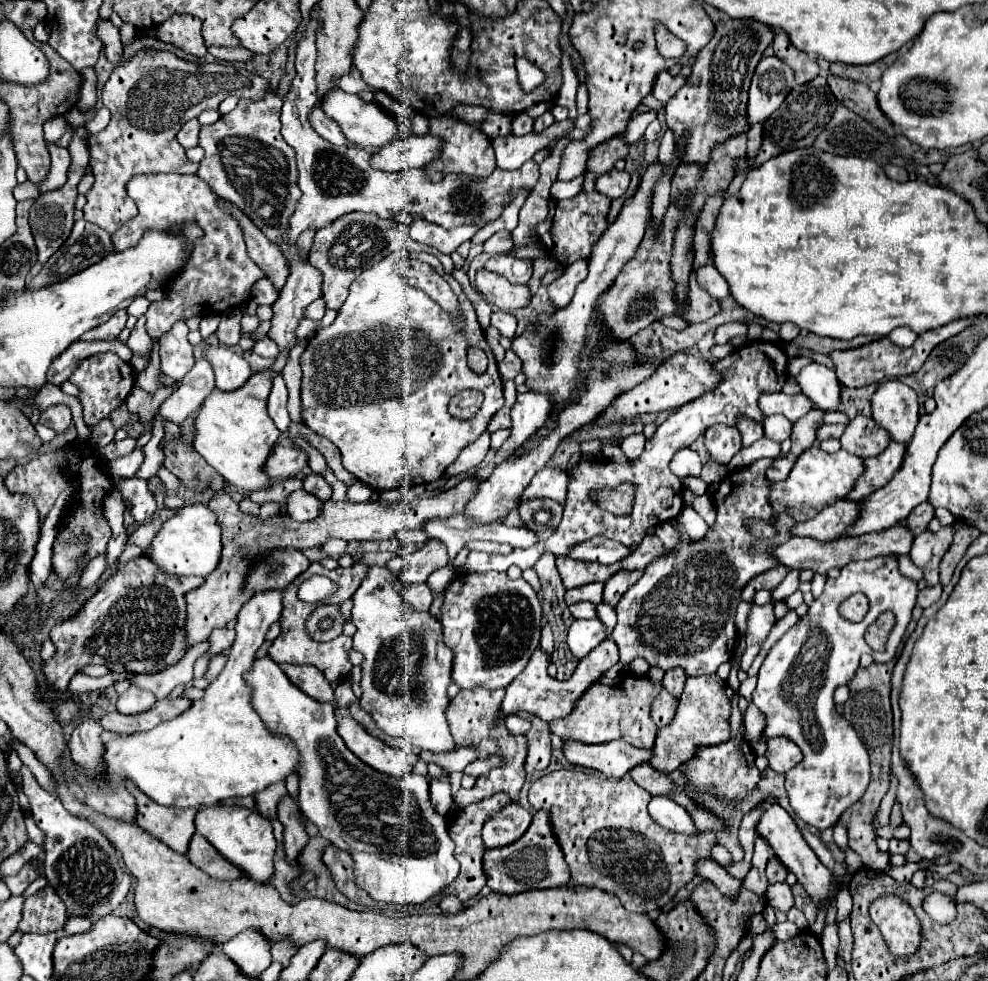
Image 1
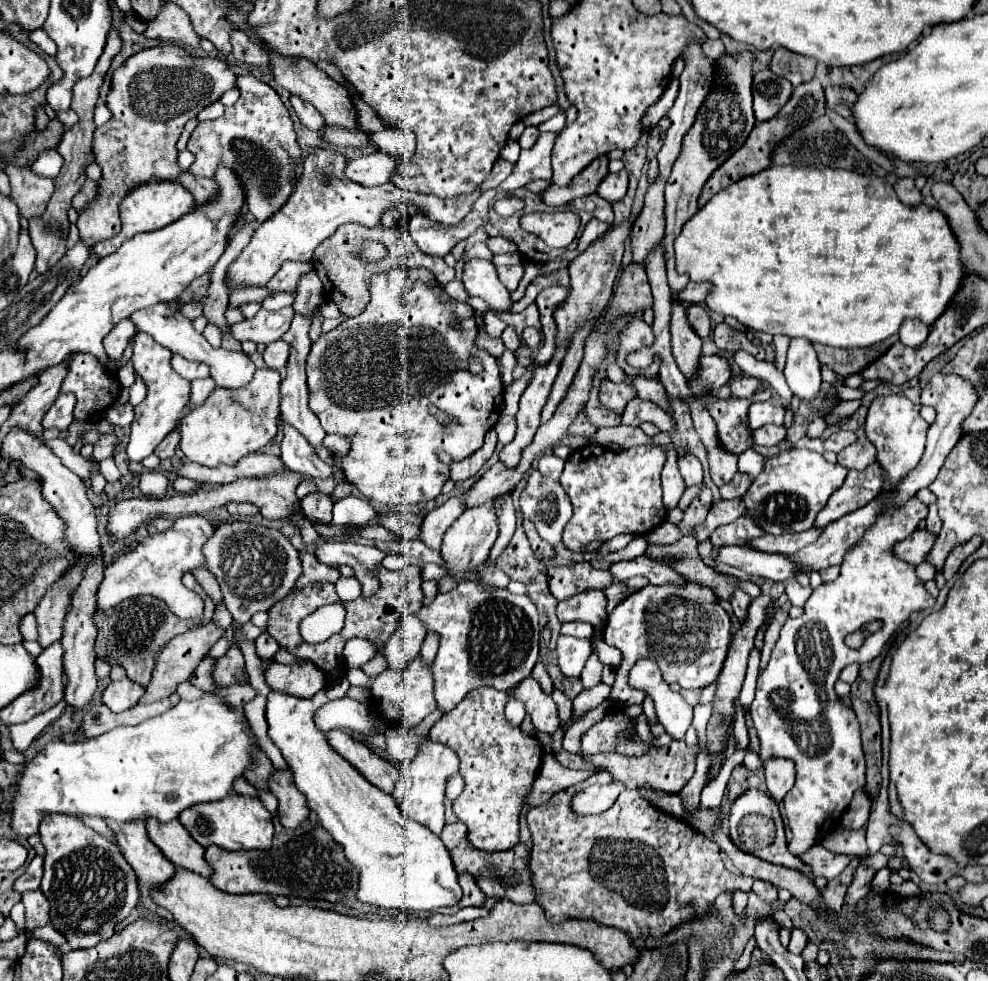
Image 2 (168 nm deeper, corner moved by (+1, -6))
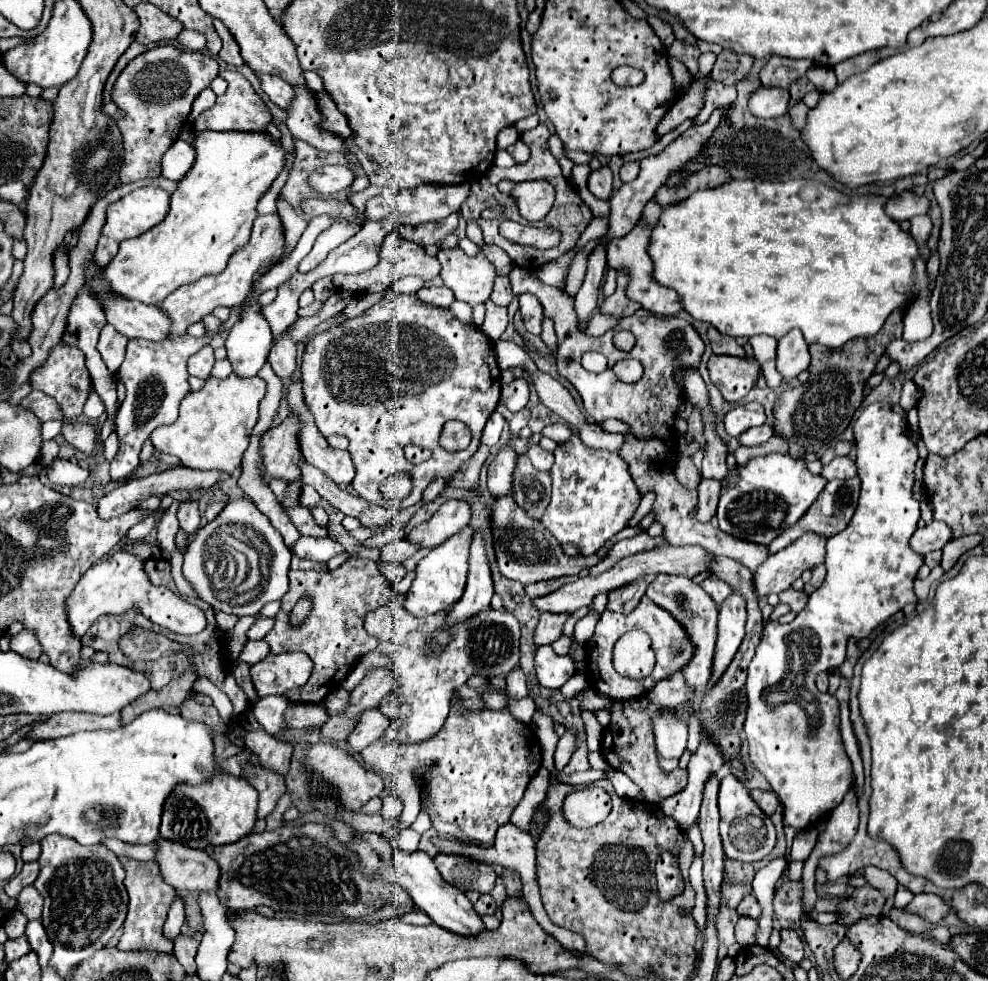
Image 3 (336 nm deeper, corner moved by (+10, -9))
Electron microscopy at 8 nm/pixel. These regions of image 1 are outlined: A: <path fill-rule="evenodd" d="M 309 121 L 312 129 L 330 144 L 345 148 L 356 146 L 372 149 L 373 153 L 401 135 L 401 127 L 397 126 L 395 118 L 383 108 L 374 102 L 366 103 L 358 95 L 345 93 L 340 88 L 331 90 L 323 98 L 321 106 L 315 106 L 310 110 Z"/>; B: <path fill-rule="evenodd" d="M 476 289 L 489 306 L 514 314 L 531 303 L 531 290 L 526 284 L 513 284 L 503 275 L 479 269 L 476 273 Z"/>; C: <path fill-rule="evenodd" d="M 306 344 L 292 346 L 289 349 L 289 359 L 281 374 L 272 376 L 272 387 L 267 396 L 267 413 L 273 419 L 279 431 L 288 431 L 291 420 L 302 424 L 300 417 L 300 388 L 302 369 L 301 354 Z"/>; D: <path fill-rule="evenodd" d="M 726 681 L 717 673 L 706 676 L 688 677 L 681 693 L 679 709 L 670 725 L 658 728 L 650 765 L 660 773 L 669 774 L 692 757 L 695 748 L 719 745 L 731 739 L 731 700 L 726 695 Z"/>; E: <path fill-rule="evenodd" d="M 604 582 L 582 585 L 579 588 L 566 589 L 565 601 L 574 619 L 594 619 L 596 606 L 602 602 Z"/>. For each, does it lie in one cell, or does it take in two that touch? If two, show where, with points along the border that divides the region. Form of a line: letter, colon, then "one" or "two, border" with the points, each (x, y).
A: two, border (320, 106), (338, 125), (343, 135), (352, 145)
B: one
C: two, border (281, 374), (287, 389), (287, 412), (292, 419)
D: one
E: two, border (569, 606), (583, 600), (589, 600), (595, 606)

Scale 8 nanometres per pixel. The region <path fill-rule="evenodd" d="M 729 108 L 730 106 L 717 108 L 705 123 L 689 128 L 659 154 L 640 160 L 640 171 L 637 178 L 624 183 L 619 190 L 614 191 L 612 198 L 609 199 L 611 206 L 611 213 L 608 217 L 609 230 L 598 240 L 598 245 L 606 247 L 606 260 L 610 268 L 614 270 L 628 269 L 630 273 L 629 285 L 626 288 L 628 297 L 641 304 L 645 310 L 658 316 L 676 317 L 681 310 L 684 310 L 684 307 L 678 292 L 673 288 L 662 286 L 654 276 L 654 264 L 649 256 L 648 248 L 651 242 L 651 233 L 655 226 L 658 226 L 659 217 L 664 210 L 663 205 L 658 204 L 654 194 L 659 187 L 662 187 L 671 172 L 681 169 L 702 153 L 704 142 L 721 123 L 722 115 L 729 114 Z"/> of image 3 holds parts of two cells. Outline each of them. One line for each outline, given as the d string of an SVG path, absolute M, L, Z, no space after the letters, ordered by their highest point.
M730 106L717 108L717 110L710 114L710 118L705 123L689 128L684 134L681 134L676 140L673 140L671 144L666 146L662 152L659 152L659 154L647 156L647 158L645 157L640 160L640 171L638 172L637 178L631 182L624 183L619 190L614 191L612 198L609 199L611 206L611 213L608 217L609 230L598 240L598 245L607 247L609 242L624 238L629 234L630 230L633 230L641 218L647 201L656 194L659 187L662 187L662 184L664 184L665 179L667 179L671 172L681 169L702 153L704 142L706 139L709 139L710 134L721 123L722 115L729 114L729 108Z
M653 195L643 210L639 222L629 231L624 238L611 241L606 247L606 260L608 266L614 270L619 268L628 269L630 273L629 285L626 288L626 294L642 308L649 310L650 313L658 316L676 317L681 310L684 310L681 296L673 288L666 288L660 282L657 282L654 276L654 264L649 256L648 248L651 242L651 233L655 226L658 226L659 217L664 210L663 205L658 204L655 195Z

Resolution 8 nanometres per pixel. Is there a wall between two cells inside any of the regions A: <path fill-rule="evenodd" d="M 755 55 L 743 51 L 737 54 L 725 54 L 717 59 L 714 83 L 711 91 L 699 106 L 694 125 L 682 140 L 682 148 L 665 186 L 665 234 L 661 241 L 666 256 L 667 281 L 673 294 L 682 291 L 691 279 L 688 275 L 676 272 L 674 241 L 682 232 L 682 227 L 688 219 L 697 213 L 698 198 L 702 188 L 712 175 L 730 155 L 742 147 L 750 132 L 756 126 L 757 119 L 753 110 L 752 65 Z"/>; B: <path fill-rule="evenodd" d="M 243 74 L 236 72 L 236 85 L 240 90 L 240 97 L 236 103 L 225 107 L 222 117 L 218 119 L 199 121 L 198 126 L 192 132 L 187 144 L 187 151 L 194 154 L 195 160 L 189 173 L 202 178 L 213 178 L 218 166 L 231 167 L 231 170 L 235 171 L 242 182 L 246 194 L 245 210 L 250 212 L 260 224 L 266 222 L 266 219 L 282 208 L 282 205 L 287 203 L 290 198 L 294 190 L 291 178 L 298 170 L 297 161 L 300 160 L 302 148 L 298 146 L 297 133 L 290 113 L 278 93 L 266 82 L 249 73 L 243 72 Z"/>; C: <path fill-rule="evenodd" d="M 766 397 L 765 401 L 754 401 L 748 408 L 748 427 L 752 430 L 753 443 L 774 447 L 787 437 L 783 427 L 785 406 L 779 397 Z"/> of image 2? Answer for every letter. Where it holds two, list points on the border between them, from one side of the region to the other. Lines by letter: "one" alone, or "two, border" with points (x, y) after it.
A: one
B: one
C: two, border (782, 425), (768, 423), (752, 430)

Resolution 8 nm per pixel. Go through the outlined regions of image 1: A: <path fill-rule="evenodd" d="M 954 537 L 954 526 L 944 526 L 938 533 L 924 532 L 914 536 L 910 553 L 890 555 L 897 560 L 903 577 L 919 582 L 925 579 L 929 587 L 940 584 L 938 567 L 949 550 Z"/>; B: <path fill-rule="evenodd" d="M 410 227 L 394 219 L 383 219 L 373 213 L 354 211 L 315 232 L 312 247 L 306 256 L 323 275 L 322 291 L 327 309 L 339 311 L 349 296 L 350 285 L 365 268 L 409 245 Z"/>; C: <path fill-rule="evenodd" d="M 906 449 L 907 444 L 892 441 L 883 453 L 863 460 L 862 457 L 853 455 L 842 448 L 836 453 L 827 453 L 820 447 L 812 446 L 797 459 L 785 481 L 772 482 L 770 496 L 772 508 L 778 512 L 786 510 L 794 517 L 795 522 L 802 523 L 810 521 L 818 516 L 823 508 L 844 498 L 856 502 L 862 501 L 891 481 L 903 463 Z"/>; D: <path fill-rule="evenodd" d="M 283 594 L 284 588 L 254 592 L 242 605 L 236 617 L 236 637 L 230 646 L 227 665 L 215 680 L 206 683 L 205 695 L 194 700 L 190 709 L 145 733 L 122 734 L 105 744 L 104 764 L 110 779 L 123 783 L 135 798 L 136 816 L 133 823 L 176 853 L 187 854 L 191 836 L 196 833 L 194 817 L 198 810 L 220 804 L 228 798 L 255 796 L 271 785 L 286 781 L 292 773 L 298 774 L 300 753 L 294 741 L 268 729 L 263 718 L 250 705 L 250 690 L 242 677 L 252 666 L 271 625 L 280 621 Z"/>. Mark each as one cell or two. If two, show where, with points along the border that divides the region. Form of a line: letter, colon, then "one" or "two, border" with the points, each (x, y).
A: two, border (908, 553), (909, 558), (920, 570), (923, 577)
B: one
C: two, border (864, 460), (863, 472), (854, 482), (854, 486), (848, 492), (846, 498)
D: two, border (123, 783), (129, 779), (152, 800), (160, 804), (198, 809)

